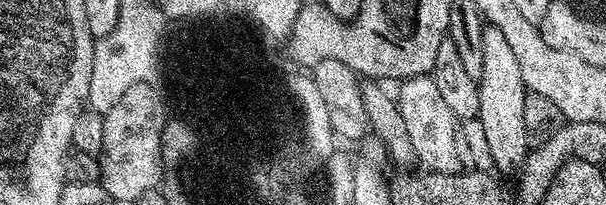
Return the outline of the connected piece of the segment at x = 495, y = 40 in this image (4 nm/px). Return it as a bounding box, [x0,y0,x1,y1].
[476,27,528,175]

